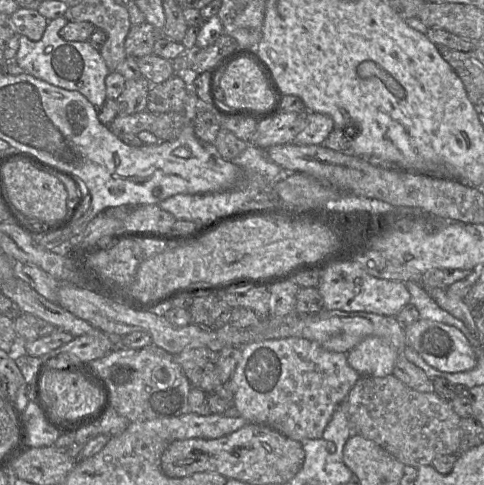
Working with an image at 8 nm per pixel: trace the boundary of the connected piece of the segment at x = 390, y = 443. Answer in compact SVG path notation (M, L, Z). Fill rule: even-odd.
M392 374L382 378L361 376L346 399L347 419L352 435L360 435L375 442L404 466L414 468L429 466L437 457L458 453L460 417L453 411L449 401L439 398L432 391L417 392L404 385Z

